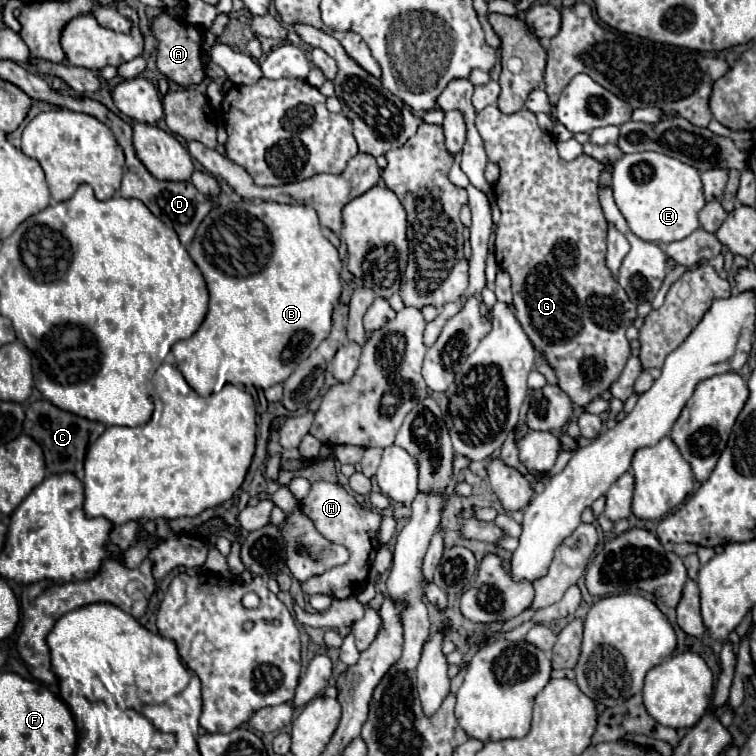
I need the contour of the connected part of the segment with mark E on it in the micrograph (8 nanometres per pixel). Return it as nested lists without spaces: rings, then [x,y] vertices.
[[[659,152],[625,154],[613,168],[613,198],[633,234],[647,242],[675,242],[699,228],[697,214],[705,206],[699,172]]]

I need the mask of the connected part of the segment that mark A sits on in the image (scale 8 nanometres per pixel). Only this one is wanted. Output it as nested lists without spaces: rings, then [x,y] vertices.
[[[159,12],[151,20],[151,26],[153,26],[153,36],[157,40],[157,70],[167,80],[173,80],[181,88],[201,84],[203,78],[205,78],[205,66],[203,66],[203,54],[201,54],[205,28],[193,26],[193,24],[185,24],[179,18],[171,16],[169,12]]]

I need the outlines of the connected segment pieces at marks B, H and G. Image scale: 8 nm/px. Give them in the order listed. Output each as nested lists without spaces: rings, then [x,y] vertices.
[[[239,200],[239,202],[223,202],[219,206],[215,206],[205,220],[199,224],[195,238],[189,246],[189,256],[193,258],[193,262],[199,266],[207,288],[209,288],[209,312],[201,324],[201,328],[187,340],[179,340],[171,352],[177,360],[177,368],[181,370],[181,374],[185,376],[187,384],[199,394],[199,396],[209,396],[209,394],[221,391],[226,383],[233,385],[253,386],[255,388],[269,388],[273,384],[281,384],[285,382],[293,370],[299,366],[299,362],[303,362],[321,340],[325,340],[325,336],[329,336],[329,328],[331,328],[331,312],[335,302],[339,302],[341,296],[341,258],[337,254],[337,248],[323,236],[319,220],[317,220],[317,212],[313,212],[313,208],[303,206],[303,204],[279,204],[279,202],[249,202],[249,200]]]
[[[313,482],[309,496],[301,502],[301,510],[315,522],[315,528],[331,542],[343,544],[349,550],[349,560],[337,568],[331,568],[329,572],[315,576],[313,580],[307,580],[303,584],[305,594],[327,594],[331,598],[349,598],[355,596],[365,584],[367,574],[371,568],[371,562],[379,548],[379,522],[381,516],[373,510],[365,510],[341,484],[333,482]]]
[[[489,106],[477,114],[475,126],[489,160],[499,166],[499,178],[493,186],[497,188],[495,198],[501,210],[495,234],[495,258],[499,268],[511,276],[515,316],[529,340],[535,344],[535,350],[541,348],[541,352],[553,360],[559,388],[575,406],[585,406],[607,392],[623,372],[631,354],[625,332],[637,316],[635,306],[605,266],[607,220],[597,196],[601,164],[585,154],[571,162],[559,158],[557,140],[543,132],[535,114],[525,108],[515,114],[503,114],[497,106]]]

